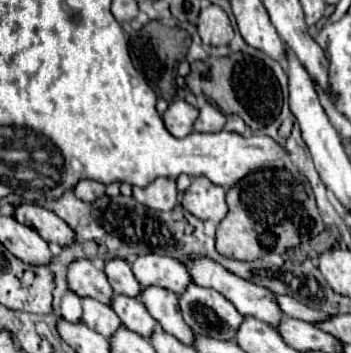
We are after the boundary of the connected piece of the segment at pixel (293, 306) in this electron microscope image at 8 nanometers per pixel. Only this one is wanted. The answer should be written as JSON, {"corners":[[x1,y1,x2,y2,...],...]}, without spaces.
{"corners":[[276,294,276,300,282,308,282,312,290,318,298,318,298,320,304,320,304,322,310,322,310,324,320,324,328,318,332,318,332,314,326,314,326,312,320,312,320,310,312,310,304,304,300,304,298,300,290,298,290,296,278,296]]}

